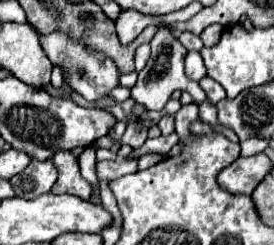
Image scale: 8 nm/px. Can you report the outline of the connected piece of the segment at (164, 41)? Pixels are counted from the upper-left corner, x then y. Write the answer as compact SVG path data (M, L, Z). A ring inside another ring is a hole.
M160 23L156 35L150 41L150 47L152 47L150 59L148 59L146 67L138 73L138 83L132 87L132 97L136 99L136 103L142 103L150 111L160 111L160 109L164 109L170 95L178 89L178 91L188 91L192 95L194 103L200 105L206 99L206 93L202 91L202 87L196 81L190 81L184 75L184 59L188 55L188 49L182 43L178 43L176 31L170 25Z

